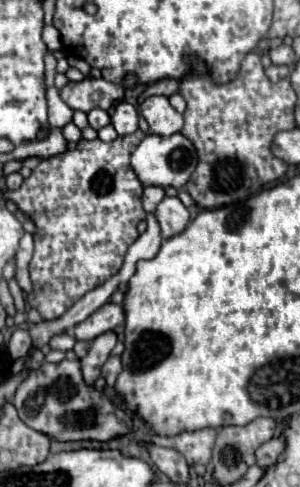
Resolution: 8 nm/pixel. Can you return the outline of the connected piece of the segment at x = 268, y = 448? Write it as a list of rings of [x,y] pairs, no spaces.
[[[272,437],[270,441],[266,441],[258,451],[256,451],[256,457],[258,457],[258,465],[260,467],[270,467],[278,461],[280,453],[284,451],[284,437]]]

